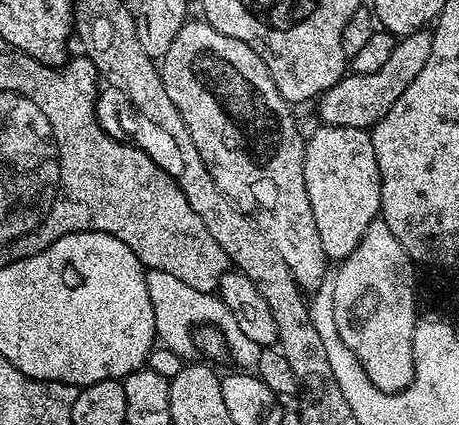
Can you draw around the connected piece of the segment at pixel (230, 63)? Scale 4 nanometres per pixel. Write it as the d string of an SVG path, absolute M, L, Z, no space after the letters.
M186 21L175 33L171 49L167 49L164 59L160 60L161 80L167 89L167 97L175 101L175 109L183 117L191 133L191 141L201 154L201 160L209 167L215 185L244 215L255 221L257 228L264 233L267 241L279 249L287 269L302 292L314 293L326 282L325 250L319 237L317 217L311 209L305 184L305 145L297 132L297 123L293 120L294 108L286 103L284 97L275 89L269 76L267 65L243 41L219 33L210 23L204 21Z

